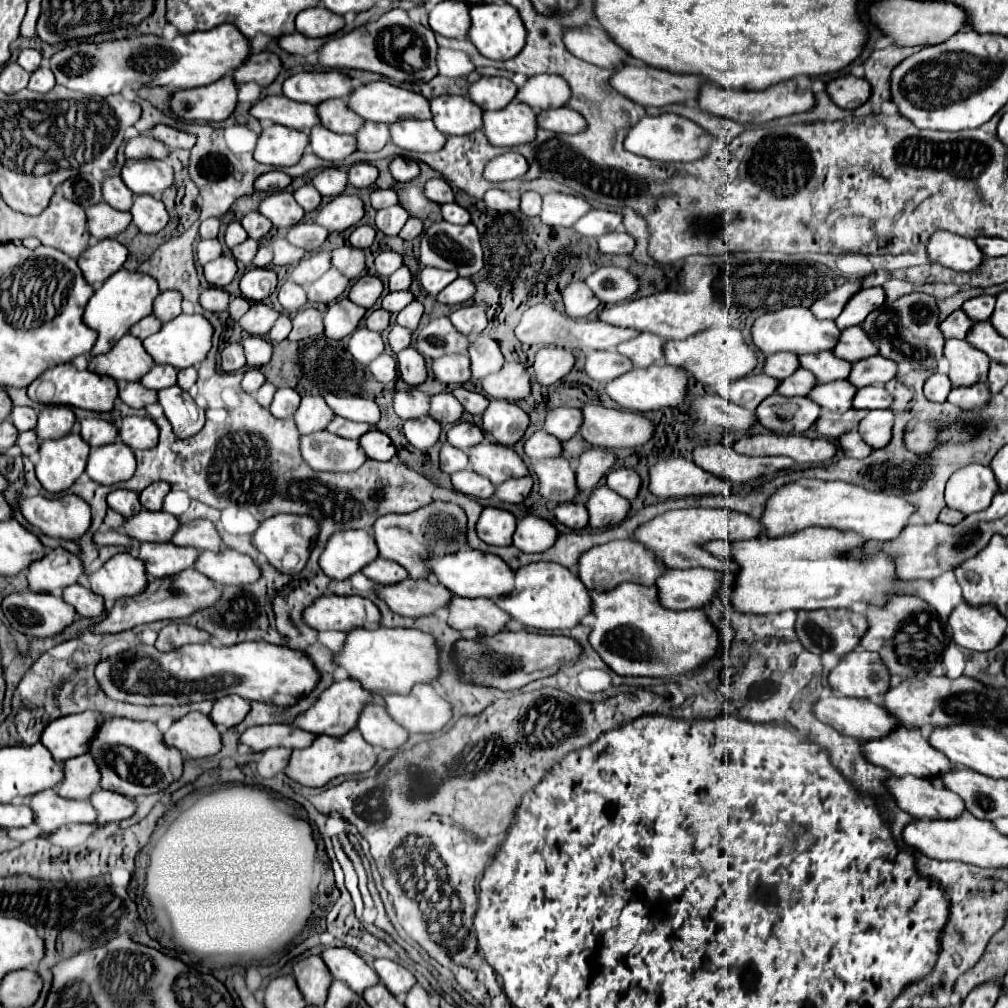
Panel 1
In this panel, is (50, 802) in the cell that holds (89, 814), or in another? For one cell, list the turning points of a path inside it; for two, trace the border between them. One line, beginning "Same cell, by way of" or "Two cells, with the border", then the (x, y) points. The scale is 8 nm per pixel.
Same cell, by way of (64, 810)

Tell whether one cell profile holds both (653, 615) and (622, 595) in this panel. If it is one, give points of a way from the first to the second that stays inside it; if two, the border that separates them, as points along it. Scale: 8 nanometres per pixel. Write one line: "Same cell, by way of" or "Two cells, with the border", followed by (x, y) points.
Same cell, by way of (633, 619)

